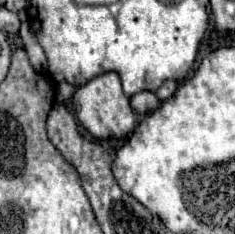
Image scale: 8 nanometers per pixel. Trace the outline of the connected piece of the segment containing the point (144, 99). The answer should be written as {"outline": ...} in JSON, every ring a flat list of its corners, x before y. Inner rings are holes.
{"outline":[[106,72,100,74,96,78,92,78,90,82,86,82,84,86,80,86,74,92,72,98,72,110,78,118,78,122,94,136,94,138,124,138,134,130,136,124,136,112,138,114,148,114,152,110,156,110,160,106,160,100,154,92,144,90,134,94,132,98,128,98,122,92,122,82,120,76,116,72],[132,104,132,106,130,106]]}

